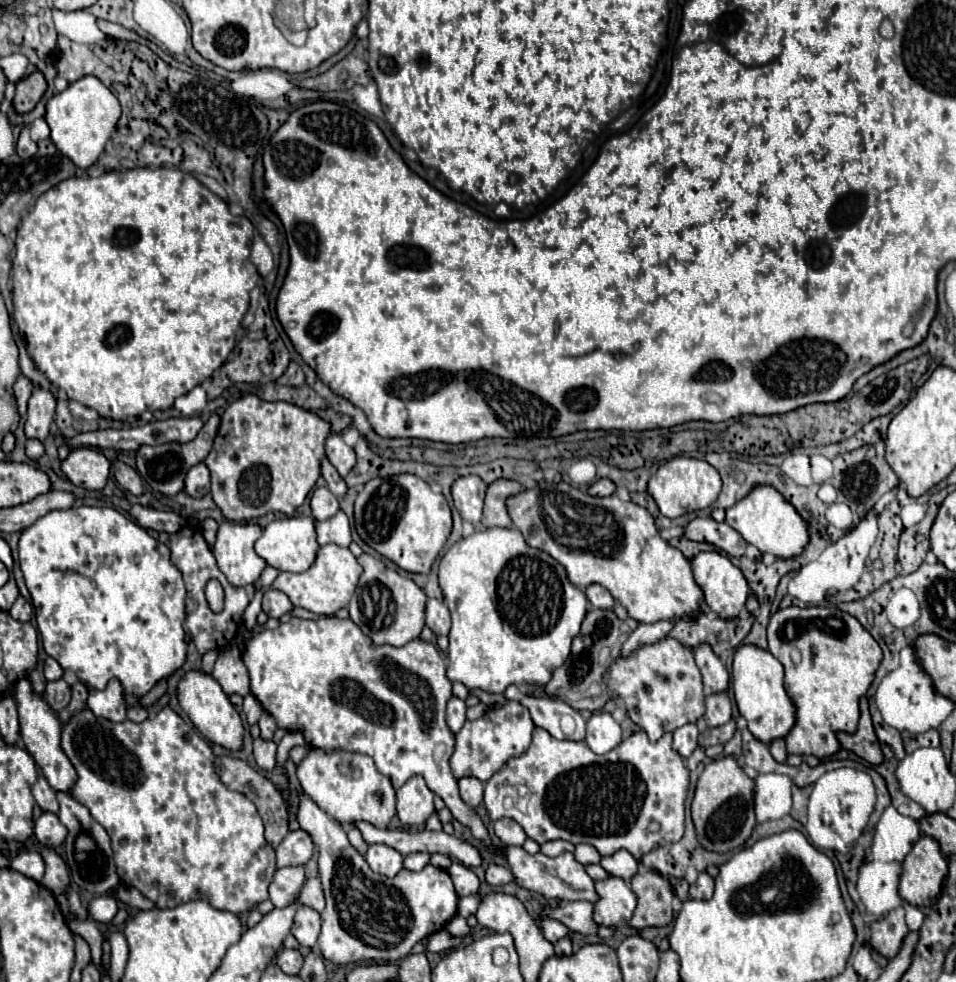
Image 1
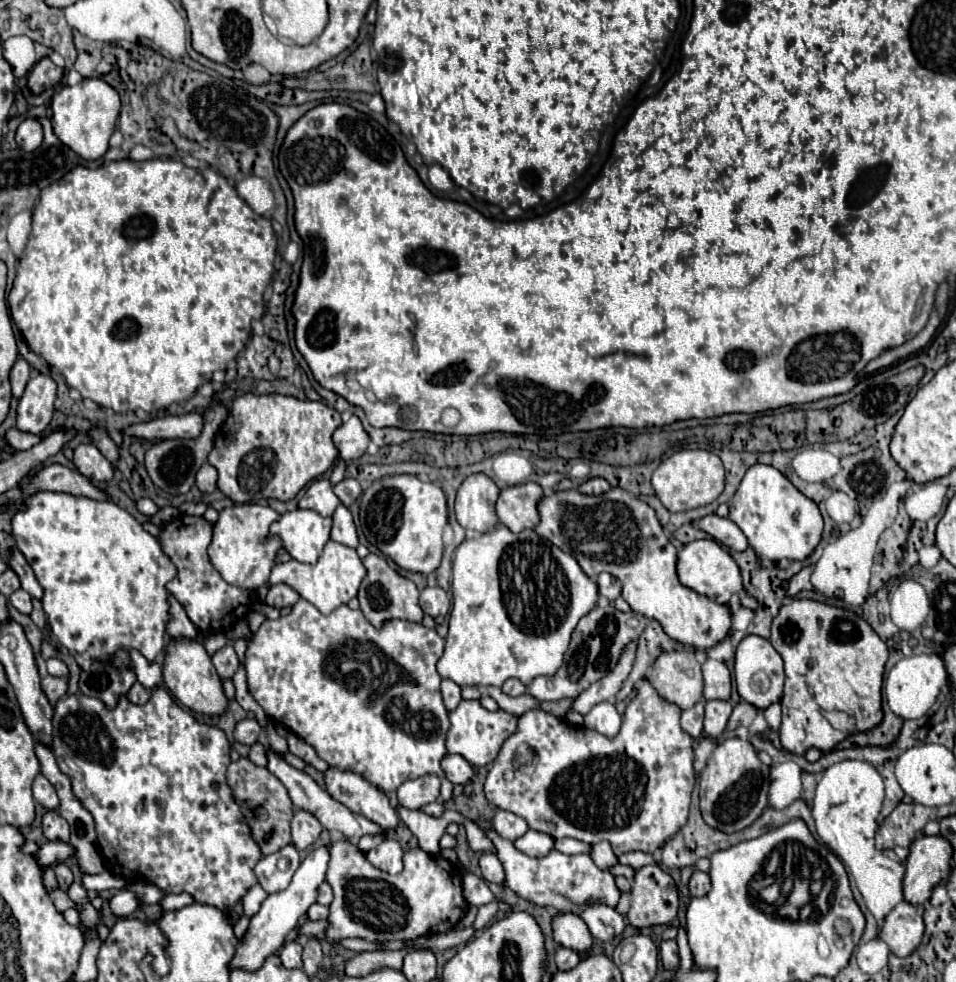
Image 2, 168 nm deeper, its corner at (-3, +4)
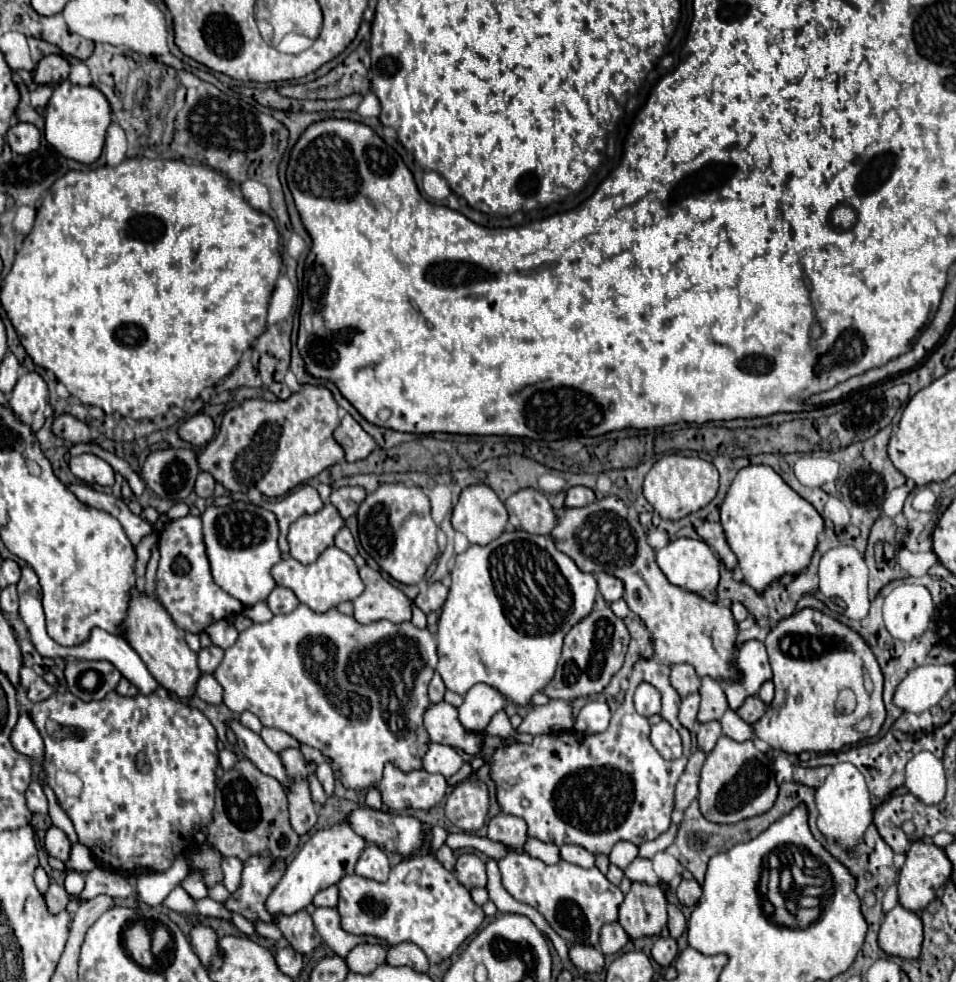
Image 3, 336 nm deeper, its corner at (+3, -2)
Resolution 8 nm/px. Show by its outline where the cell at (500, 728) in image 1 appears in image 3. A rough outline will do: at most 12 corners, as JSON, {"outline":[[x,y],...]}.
{"outline":[[459,693],[429,705],[425,727],[431,741],[471,757],[483,751],[481,731],[459,721]]}

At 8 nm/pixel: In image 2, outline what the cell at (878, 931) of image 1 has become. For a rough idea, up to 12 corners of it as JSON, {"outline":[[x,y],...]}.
{"outline":[[901,901],[881,927],[897,957],[923,939],[923,917]]}

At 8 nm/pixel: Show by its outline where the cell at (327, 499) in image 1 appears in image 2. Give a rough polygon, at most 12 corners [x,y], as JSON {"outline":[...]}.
{"outline":[[319,477],[299,499],[299,509],[333,515],[341,501],[329,479]]}

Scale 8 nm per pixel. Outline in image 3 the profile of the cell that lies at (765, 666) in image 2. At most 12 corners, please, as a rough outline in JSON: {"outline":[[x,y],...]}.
{"outline":[[765,645],[737,651],[739,679],[723,687],[733,711],[773,677]]}

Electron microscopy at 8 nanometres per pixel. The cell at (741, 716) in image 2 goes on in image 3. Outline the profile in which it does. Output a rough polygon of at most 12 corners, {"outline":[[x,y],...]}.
{"outline":[[747,697],[735,711],[743,721],[757,723],[765,705],[759,697]]}

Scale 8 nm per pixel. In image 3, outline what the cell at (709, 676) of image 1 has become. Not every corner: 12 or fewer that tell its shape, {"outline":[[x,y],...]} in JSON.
{"outline":[[703,677],[699,721],[721,719],[727,705],[723,685]]}

